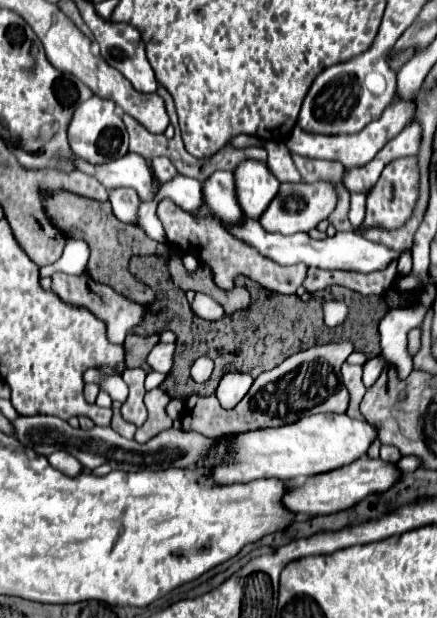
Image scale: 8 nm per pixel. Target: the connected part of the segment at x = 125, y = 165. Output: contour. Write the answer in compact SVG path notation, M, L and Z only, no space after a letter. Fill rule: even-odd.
M128 152L126 156L116 158L106 166L90 166L88 162L78 160L78 156L74 156L74 162L78 162L80 172L94 174L94 178L98 178L108 190L134 188L140 194L142 202L152 202L156 198L154 174L146 164L146 158L142 158L140 154Z

